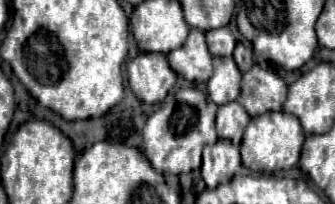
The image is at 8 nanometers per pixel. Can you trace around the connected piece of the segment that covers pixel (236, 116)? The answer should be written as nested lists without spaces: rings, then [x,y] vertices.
[[[228,102],[218,106],[216,130],[220,138],[228,138],[234,146],[240,146],[242,134],[250,122],[250,116],[238,102]]]

